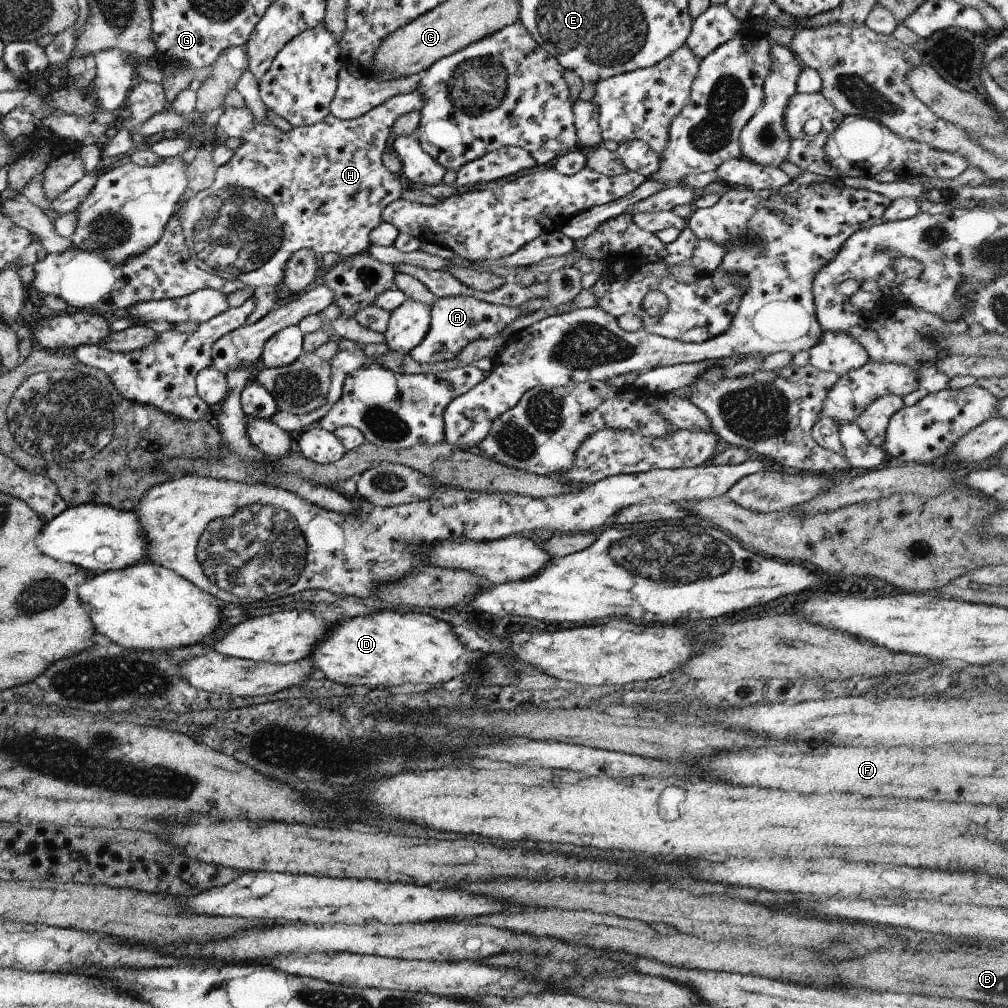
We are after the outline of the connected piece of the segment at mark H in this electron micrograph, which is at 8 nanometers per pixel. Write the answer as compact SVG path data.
M418 92L398 94L398 96L390 98L388 102L372 108L372 110L364 114L364 116L359 116L352 120L340 120L340 118L336 118L336 116L330 113L322 122L318 122L318 124L292 127L290 132L282 132L282 130L278 130L278 128L270 122L265 124L264 122L258 122L246 106L244 108L225 107L225 111L219 116L217 122L218 132L226 137L232 136L232 138L240 138L242 144L235 150L230 162L218 167L218 172L216 172L212 186L206 188L206 190L197 192L193 200L190 200L183 207L181 227L186 239L186 246L188 246L188 252L190 252L194 264L196 264L199 269L205 270L220 278L239 280L240 283L252 287L255 290L263 286L282 288L286 262L290 260L290 256L292 256L294 252L298 252L298 250L302 250L302 248L314 250L318 257L328 254L328 252L340 254L340 258L348 258L348 256L353 257L360 253L366 253L371 245L370 232L383 221L381 217L382 210L384 210L390 202L400 199L402 192L404 192L402 182L398 180L398 176L392 174L383 163L383 154L386 151L388 137L392 135L392 125L399 116L412 111L422 110L422 106L424 106L424 102L422 102L422 96L420 96Z

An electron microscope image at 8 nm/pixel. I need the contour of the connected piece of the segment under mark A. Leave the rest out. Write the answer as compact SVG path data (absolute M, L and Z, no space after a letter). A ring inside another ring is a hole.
M452 296L436 298L430 310L430 330L424 340L409 353L420 364L436 364L456 359L460 351L473 340L497 337L500 332L520 316L531 314L540 310L544 298L536 298L530 302L524 302L520 308L497 305L494 303L478 300L474 297Z

